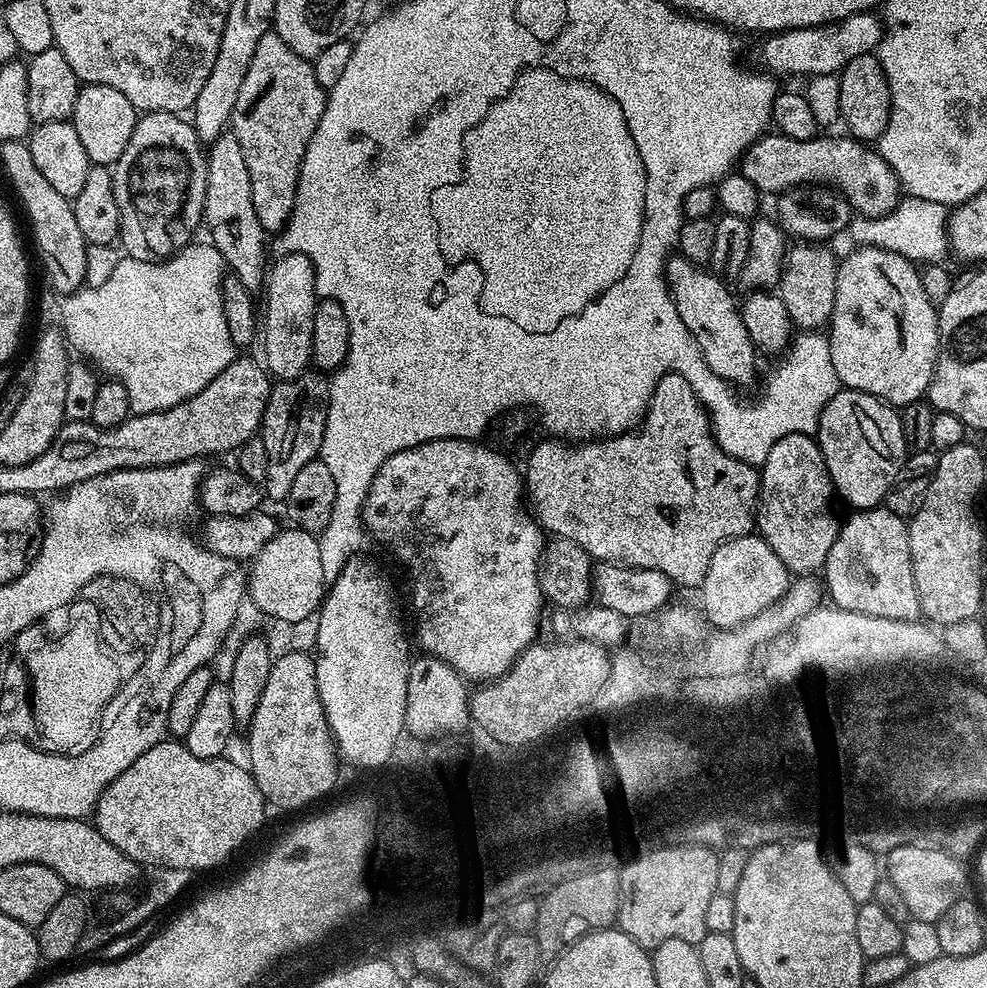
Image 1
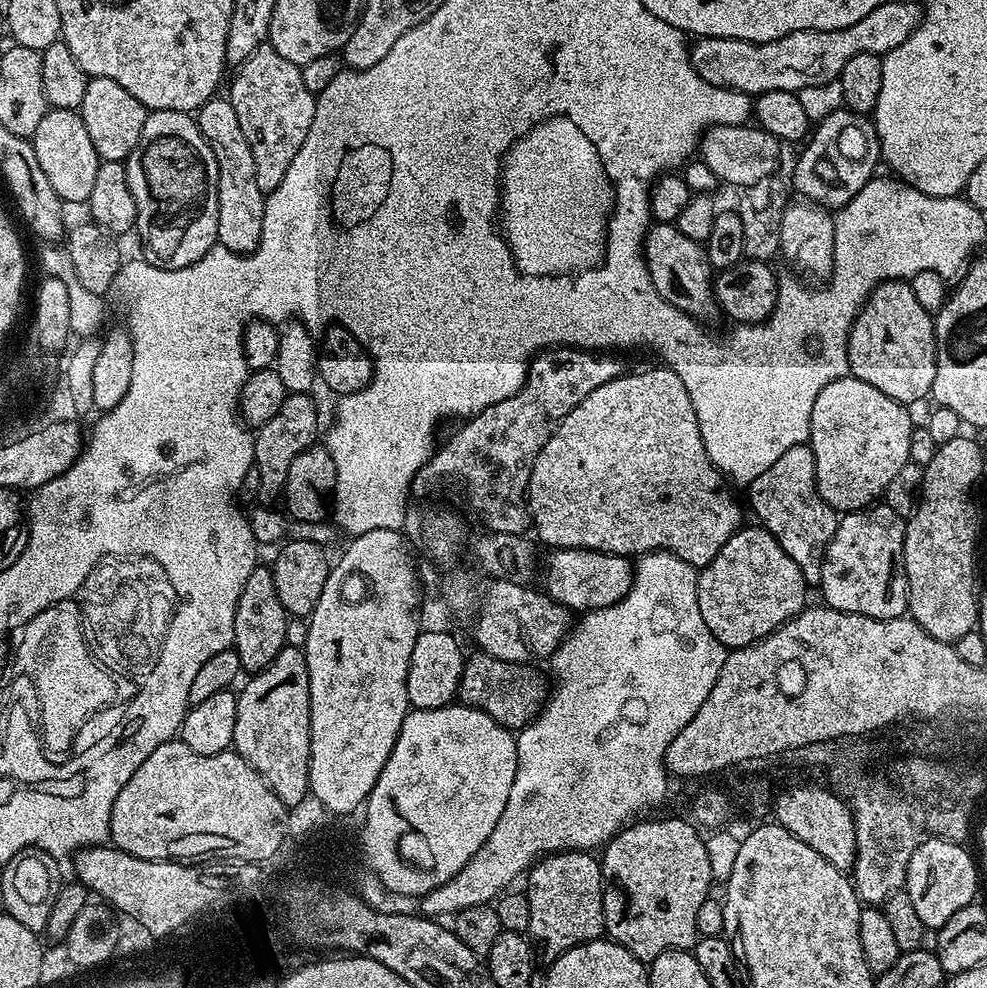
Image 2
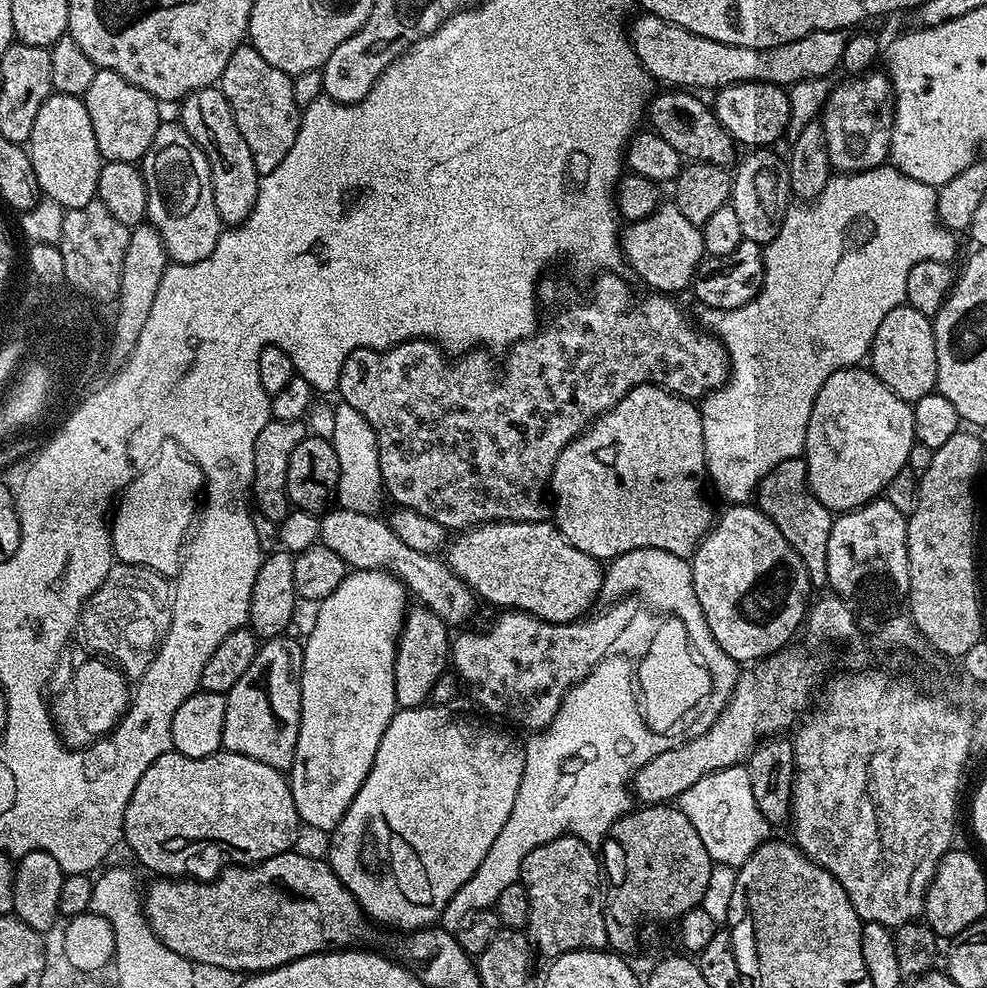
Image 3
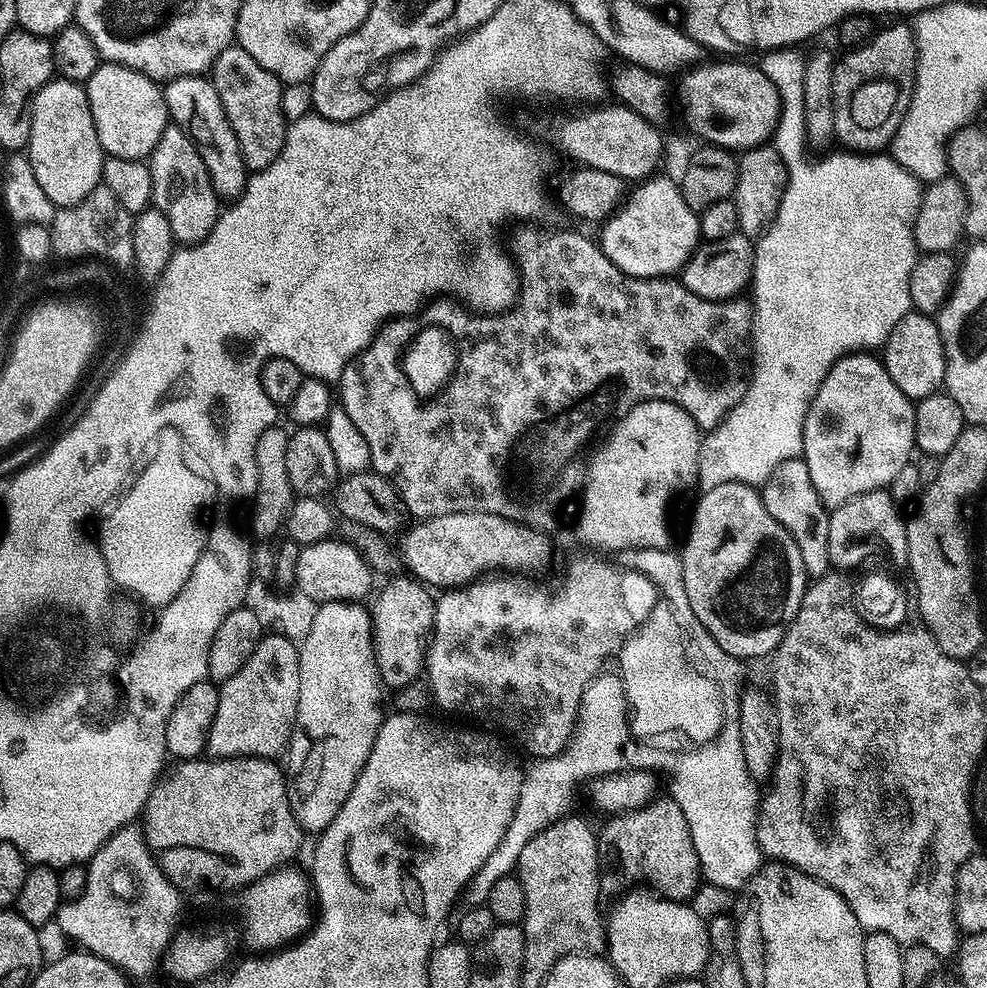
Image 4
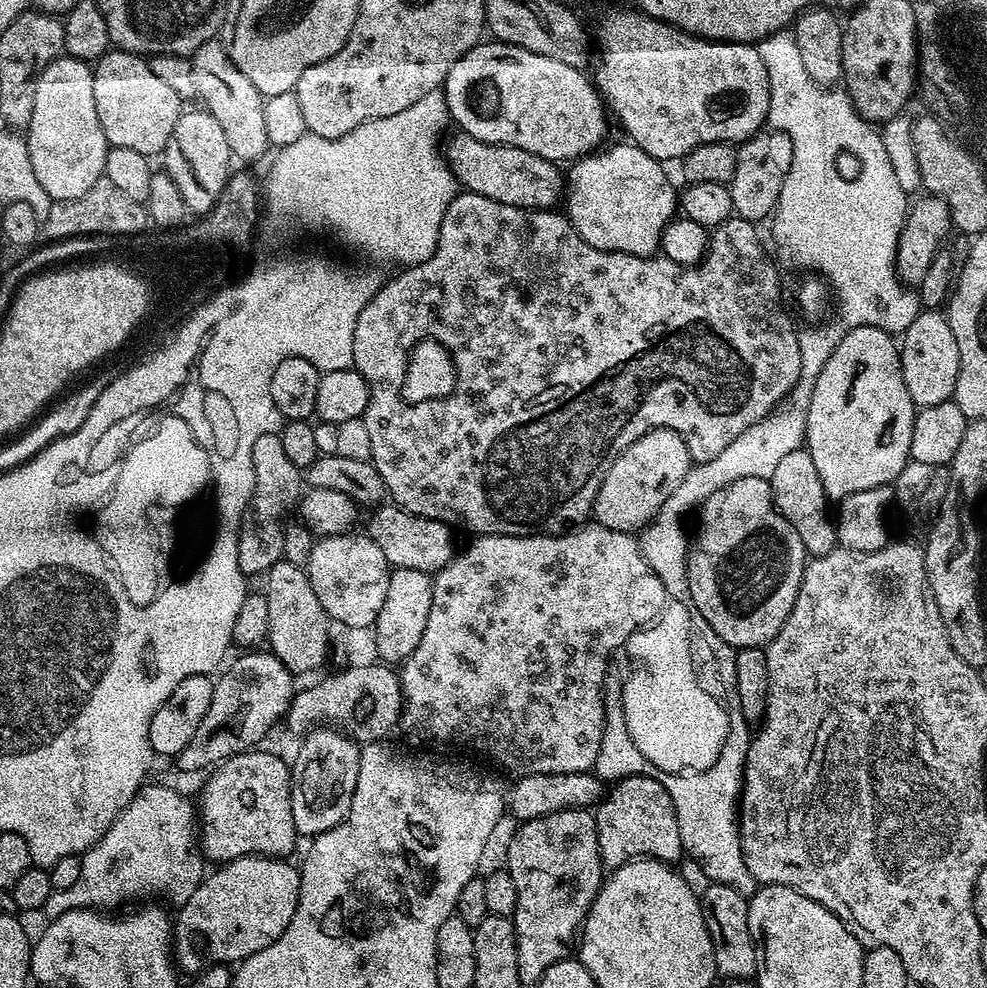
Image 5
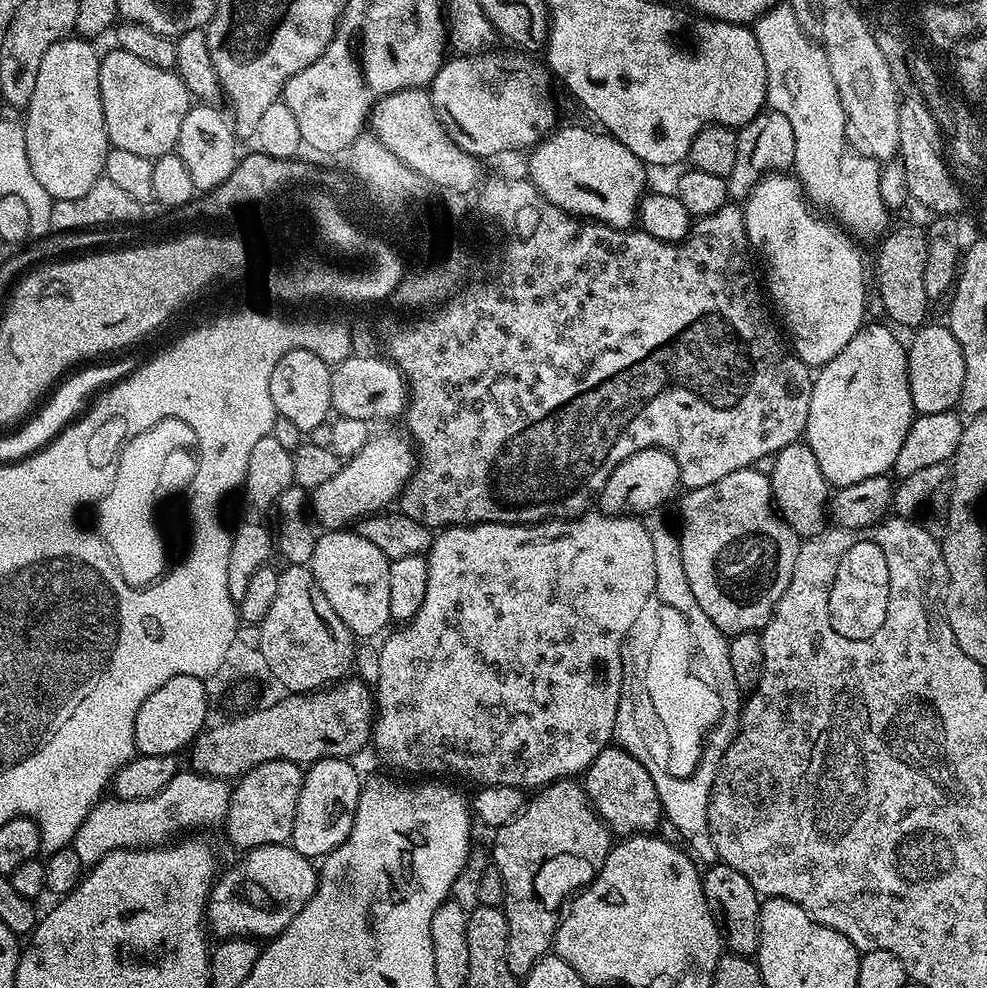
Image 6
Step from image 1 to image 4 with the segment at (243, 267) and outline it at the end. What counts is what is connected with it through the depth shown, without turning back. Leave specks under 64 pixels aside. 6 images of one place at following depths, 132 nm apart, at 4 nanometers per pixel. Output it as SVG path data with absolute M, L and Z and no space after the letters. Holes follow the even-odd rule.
M204 74L179 76L167 81L162 91L168 107L169 121L175 127L181 128L195 142L217 197L239 198L244 192L244 187L248 185L250 173L244 165L244 155L230 126L230 118L226 118L226 110L222 110L222 98L218 98L218 90L214 90L211 79Z

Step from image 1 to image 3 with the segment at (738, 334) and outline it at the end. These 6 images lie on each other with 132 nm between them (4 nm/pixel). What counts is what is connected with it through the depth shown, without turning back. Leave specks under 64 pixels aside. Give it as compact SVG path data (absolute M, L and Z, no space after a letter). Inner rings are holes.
M664 202L660 207L654 210L646 218L629 223L622 232L622 256L646 283L649 289L655 290L660 294L677 294L689 287L692 283L692 276L696 272L696 267L700 265L701 260L705 259L706 253L702 234L700 233L701 225L690 222L682 215L682 210L678 210L675 203Z

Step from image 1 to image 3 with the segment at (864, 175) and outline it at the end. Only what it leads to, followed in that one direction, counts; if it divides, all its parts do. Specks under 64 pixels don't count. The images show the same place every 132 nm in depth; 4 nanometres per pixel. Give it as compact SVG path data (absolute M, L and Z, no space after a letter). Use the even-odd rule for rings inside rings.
M660 90L648 101L646 109L647 123L674 150L678 150L681 158L689 161L710 162L711 164L731 165L737 159L738 145L732 135L718 122L715 111L708 108L699 100L697 93L692 90ZM664 91L664 92L660 92ZM736 156L736 157L735 157ZM733 159L733 160L732 160ZM732 160L732 161L731 161Z

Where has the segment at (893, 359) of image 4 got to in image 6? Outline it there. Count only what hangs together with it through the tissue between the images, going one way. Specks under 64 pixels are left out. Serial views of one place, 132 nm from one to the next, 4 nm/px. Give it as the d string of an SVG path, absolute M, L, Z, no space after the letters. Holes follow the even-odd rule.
M925 323L917 327L912 336L912 345L907 345L908 381L913 409L919 414L942 414L951 412L959 405L962 386L966 378L966 362L962 346L943 323Z

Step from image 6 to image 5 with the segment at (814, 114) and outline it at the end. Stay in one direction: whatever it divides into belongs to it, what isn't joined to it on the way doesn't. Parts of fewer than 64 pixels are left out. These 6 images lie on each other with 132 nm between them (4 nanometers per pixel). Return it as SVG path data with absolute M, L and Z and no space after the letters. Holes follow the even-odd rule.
M785 30L776 32L772 36L759 41L760 53L762 54L762 63L766 65L766 74L770 78L770 110L768 111L767 123L771 125L777 132L784 132L790 138L792 143L792 161L790 162L790 170L786 174L786 182L782 186L782 194L776 203L776 211L771 217L772 224L772 240L776 243L776 248L793 264L796 268L809 268L812 272L821 272L825 276L827 287L830 289L831 295L836 300L836 308L840 311L840 320L844 323L845 329L857 328L858 326L874 326L878 330L886 330L893 334L902 334L910 326L910 322L914 322L914 318L922 311L920 297L911 287L900 283L900 277L896 275L896 247L898 246L898 238L900 231L904 225L904 220L908 217L910 207L910 196L898 186L898 178L894 178L894 168L890 166L890 157L886 155L886 146L884 145L883 135L879 131L876 132L871 123L863 120L852 107L852 102L848 98L847 91L833 90L832 88L822 88L816 84L802 66L802 57L798 51L798 42L792 36L791 31ZM843 152L849 152L854 159L860 163L860 169L856 172L853 180L843 180L840 172L836 169L836 159Z

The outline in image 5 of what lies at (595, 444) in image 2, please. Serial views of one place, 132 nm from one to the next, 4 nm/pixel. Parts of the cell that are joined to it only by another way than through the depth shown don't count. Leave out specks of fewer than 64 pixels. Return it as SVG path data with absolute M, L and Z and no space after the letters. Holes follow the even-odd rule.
M655 428L638 442L626 446L610 466L596 495L595 523L610 530L635 533L656 517L662 502L674 494L678 482L686 478L693 460L686 450L686 442L673 428Z

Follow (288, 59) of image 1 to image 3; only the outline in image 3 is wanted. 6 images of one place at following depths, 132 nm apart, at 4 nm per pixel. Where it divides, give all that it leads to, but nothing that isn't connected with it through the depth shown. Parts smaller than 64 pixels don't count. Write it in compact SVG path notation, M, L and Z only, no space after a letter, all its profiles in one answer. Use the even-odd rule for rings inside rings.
M250 46L234 50L234 54L230 54L230 62L226 62L226 70L220 75L218 87L226 102L230 102L234 122L238 122L238 130L242 130L242 138L246 138L246 146L250 146L254 166L261 174L274 170L274 166L286 158L290 146L294 146L294 138L298 138L302 109L298 102L294 102L292 81L293 77L270 66L270 62Z

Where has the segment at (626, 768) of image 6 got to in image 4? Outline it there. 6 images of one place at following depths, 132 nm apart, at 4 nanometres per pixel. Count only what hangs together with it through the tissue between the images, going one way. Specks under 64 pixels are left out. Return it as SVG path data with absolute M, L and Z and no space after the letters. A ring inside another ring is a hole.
M653 798L638 810L613 816L604 829L599 829L603 860L600 890L605 897L619 897L643 882L667 900L688 902L702 884L698 850L694 850L694 838L690 838L690 826L686 826L686 814L682 814L678 799L660 799Z

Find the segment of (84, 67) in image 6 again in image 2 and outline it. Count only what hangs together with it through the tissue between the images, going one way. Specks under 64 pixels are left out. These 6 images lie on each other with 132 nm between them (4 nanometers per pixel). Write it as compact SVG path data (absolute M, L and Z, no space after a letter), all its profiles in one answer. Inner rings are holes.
M54 108L38 122L38 130L30 137L34 154L38 154L38 163L42 166L42 171L46 173L50 186L54 186L54 194L65 205L83 205L90 198L90 189L94 186L94 177L98 174L98 166L101 159L94 150L94 142L90 142L90 133L86 130L86 122L82 122L79 111L62 110Z

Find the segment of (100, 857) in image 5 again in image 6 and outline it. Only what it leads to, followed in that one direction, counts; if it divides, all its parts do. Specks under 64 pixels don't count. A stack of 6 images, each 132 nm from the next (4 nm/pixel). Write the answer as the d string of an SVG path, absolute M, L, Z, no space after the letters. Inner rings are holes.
M190 770L179 771L158 794L150 798L101 801L84 819L70 846L84 866L91 868L118 849L163 845L179 828L221 821L227 815L231 789L231 785L221 777L209 777Z

